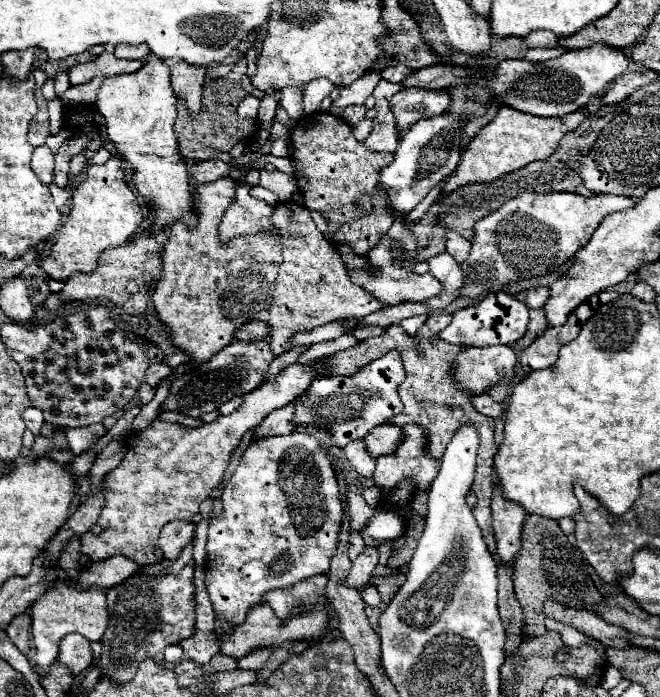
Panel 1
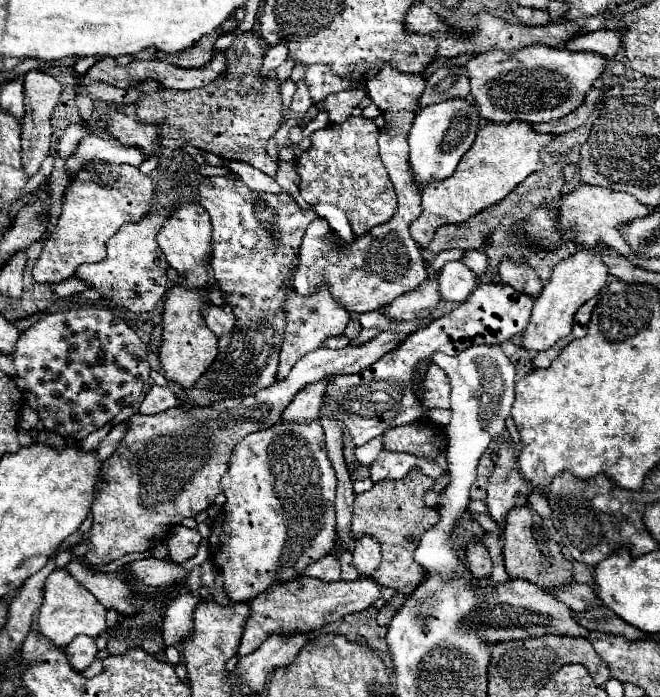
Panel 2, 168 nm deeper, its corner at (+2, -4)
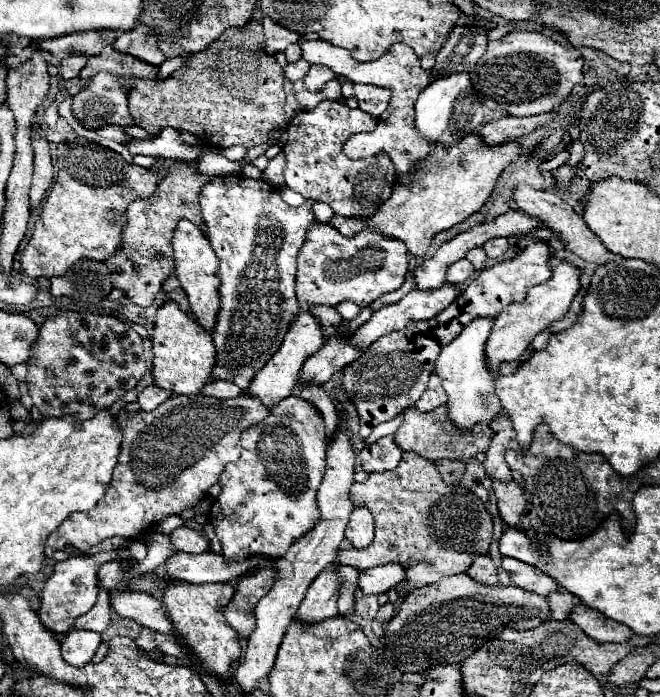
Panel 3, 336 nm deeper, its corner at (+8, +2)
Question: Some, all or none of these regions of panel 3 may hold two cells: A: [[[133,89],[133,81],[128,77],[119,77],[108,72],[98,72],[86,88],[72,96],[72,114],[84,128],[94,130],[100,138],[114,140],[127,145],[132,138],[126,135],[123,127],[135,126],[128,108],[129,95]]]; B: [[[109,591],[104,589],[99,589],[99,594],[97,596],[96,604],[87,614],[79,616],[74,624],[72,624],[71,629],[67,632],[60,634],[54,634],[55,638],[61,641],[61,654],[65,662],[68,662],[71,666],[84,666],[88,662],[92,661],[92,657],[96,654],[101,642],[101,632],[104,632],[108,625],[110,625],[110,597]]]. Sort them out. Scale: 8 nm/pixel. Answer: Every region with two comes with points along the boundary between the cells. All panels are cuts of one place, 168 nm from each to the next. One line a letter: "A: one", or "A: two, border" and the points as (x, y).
A: two, border (122, 127), (115, 124), (105, 125), (95, 131)
B: two, border (100, 633), (89, 629), (75, 628), (71, 629), (61, 640)

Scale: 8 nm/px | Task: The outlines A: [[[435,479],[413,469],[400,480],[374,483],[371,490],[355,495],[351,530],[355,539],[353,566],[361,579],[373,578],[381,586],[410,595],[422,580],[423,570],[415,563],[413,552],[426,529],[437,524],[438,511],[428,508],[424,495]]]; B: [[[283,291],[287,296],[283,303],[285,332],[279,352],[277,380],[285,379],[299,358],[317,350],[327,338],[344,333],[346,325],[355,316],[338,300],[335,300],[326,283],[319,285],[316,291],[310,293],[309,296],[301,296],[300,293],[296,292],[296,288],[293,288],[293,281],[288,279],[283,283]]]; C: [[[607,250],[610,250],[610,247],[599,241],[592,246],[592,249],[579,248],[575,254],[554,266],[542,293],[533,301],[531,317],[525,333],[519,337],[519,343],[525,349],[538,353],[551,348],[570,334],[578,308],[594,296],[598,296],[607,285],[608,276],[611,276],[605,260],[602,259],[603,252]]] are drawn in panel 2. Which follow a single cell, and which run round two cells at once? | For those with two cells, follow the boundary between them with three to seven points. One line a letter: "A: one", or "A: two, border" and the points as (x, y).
A: two, border (355, 539), (361, 538), (364, 535), (370, 535), (379, 544), (380, 560), (372, 576)
B: one
C: one

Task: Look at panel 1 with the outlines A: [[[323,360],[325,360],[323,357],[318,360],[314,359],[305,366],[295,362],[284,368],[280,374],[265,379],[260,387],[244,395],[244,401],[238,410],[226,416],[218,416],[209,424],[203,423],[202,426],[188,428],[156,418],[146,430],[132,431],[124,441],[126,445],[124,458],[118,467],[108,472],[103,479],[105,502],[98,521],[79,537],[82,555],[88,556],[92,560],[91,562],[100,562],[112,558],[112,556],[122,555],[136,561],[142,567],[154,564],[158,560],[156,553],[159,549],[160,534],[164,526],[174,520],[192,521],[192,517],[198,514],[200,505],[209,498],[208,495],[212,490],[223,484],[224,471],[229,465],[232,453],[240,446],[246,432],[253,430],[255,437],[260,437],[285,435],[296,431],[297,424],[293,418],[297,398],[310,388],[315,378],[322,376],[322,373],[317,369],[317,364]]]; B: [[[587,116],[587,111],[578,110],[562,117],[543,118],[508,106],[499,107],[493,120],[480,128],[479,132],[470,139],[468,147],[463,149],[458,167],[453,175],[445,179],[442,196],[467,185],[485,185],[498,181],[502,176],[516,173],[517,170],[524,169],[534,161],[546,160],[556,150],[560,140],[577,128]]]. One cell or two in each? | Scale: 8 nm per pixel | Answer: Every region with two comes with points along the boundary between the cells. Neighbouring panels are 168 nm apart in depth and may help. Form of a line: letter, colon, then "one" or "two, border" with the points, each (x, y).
A: two, border (296, 401), (293, 400), (274, 409), (253, 431)
B: one

